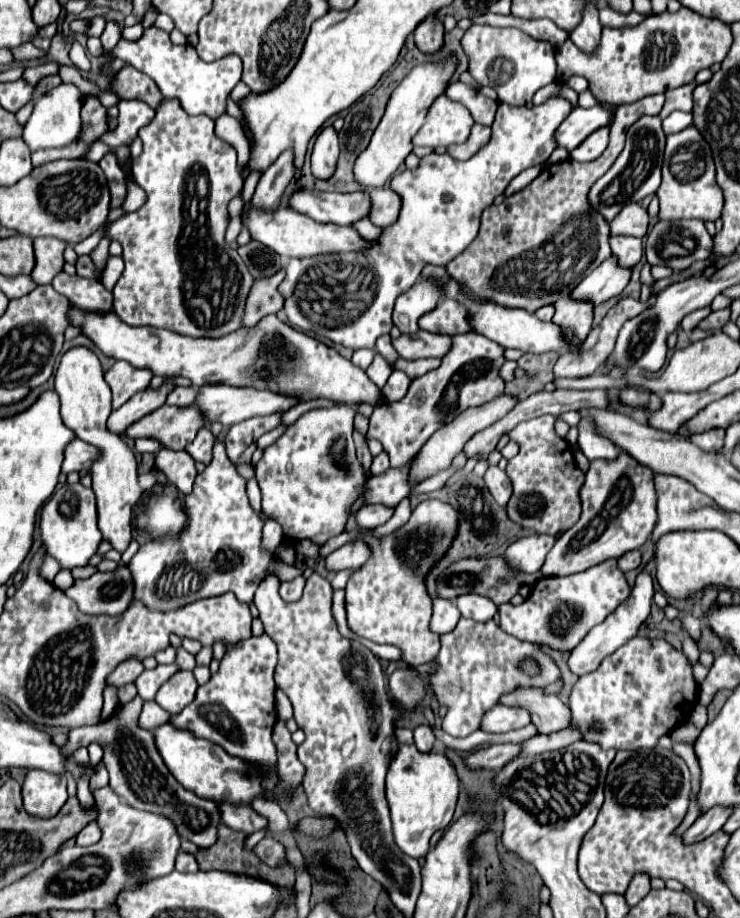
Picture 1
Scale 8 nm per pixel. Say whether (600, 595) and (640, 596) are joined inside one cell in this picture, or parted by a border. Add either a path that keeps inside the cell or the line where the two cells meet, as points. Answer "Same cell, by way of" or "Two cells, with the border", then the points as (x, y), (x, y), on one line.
Two cells, with the border (570, 652), (581, 643), (593, 627), (603, 623), (613, 611), (616, 611), (623, 604), (623, 601), (627, 600), (632, 588)

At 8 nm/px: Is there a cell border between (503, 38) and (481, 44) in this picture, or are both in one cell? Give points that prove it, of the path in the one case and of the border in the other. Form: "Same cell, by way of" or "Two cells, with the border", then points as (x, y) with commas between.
Same cell, by way of (493, 46)

